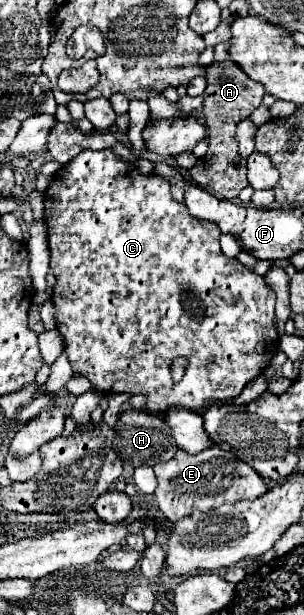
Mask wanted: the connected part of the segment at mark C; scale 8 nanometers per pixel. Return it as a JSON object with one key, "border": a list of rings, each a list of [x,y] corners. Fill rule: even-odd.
{"border":[[[86,150],[84,154],[78,154],[76,158],[72,158],[72,162],[64,164],[54,180],[48,186],[48,194],[44,192],[46,200],[44,200],[44,220],[48,226],[48,244],[50,244],[50,268],[56,276],[56,284],[54,284],[54,292],[52,292],[52,302],[56,308],[56,322],[58,322],[58,332],[64,340],[64,350],[66,356],[70,360],[70,366],[74,370],[76,376],[86,376],[94,390],[100,392],[128,392],[128,394],[146,394],[148,402],[146,402],[146,410],[148,412],[158,412],[162,414],[164,410],[168,410],[168,406],[182,406],[188,410],[200,410],[204,408],[208,402],[220,400],[220,402],[228,402],[232,398],[236,398],[242,388],[254,380],[258,374],[262,374],[262,370],[270,364],[272,356],[278,350],[278,332],[274,326],[274,302],[276,302],[276,294],[272,294],[272,290],[266,286],[264,278],[250,272],[246,266],[242,266],[238,260],[226,258],[220,250],[220,228],[214,222],[206,222],[206,220],[198,220],[192,218],[188,214],[188,208],[176,200],[172,200],[170,196],[170,184],[168,180],[160,178],[158,174],[140,174],[138,166],[132,162],[122,160],[120,156],[116,156],[112,150],[100,150],[100,152],[92,152]],[[174,358],[186,358],[186,374],[182,376],[182,380],[176,384],[172,382],[170,374],[172,374],[172,360]]]}

